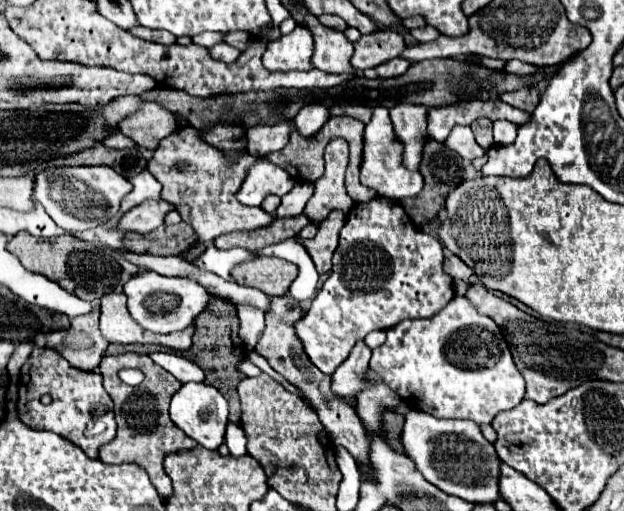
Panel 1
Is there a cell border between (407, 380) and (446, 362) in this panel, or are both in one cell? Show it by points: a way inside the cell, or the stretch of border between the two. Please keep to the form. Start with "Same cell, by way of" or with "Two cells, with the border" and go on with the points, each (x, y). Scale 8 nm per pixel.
Same cell, by way of (427, 371)

